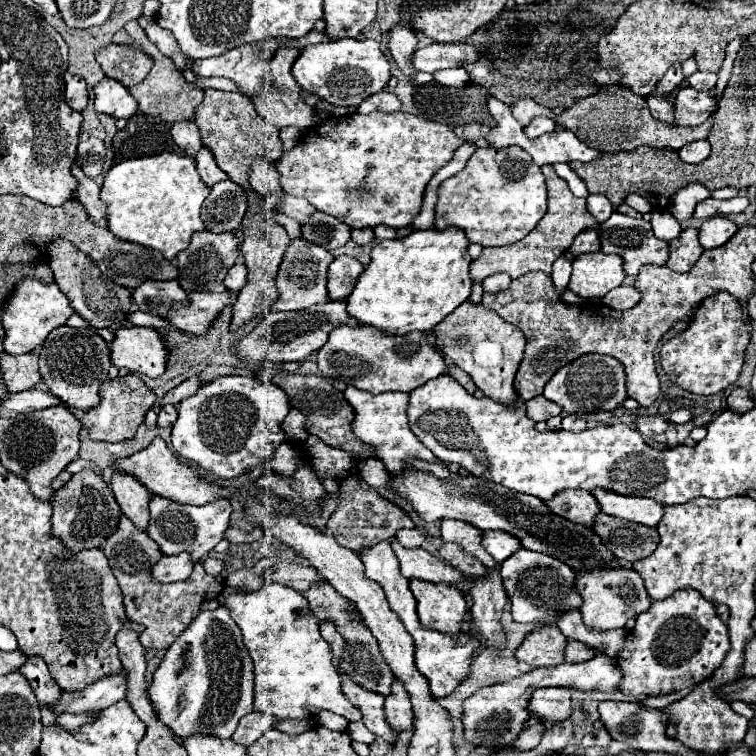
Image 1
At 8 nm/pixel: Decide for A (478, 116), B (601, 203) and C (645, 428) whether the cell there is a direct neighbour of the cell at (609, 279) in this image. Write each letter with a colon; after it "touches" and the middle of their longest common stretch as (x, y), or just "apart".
A: apart
B: apart
C: apart

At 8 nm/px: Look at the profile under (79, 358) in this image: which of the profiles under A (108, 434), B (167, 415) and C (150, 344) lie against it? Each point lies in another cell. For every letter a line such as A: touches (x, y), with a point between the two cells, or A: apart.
A: touches (98, 395)
B: apart
C: touches (110, 356)

